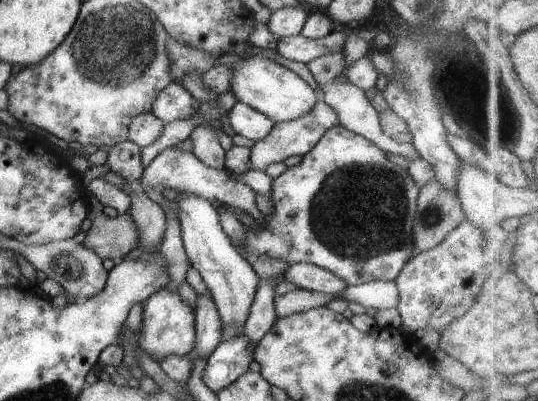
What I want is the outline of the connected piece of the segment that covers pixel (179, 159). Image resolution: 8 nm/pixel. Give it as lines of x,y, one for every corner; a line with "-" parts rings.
167,147
163,149
150,163
147,168
143,168
141,173
141,187
143,191
147,189
173,189
176,191
187,191
187,193
193,193
197,197
203,197
203,199
218,200
225,205
231,207
237,207
243,212
248,212
255,221
259,223
265,223
264,216
257,210
254,203
254,193
252,190
243,185
237,183
226,176
225,169
215,170
207,168
203,163
200,163
199,159
195,158
193,153
183,151
175,147

